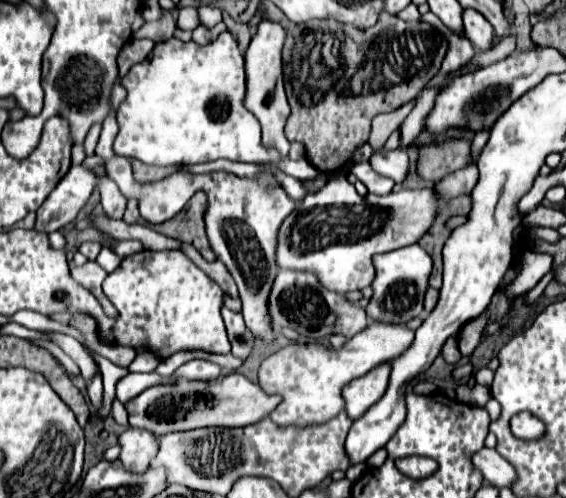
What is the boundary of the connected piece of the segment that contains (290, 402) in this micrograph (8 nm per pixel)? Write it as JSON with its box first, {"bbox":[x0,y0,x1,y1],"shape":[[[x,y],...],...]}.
{"bbox":[259,322,415,426],"shape":[[[371,322],[365,332],[349,338],[339,350],[331,350],[319,342],[289,344],[267,356],[259,366],[259,386],[267,394],[281,396],[281,404],[271,412],[277,426],[317,426],[335,418],[343,410],[343,386],[353,378],[363,376],[381,362],[391,362],[401,356],[413,342],[415,332],[407,326]]]}

